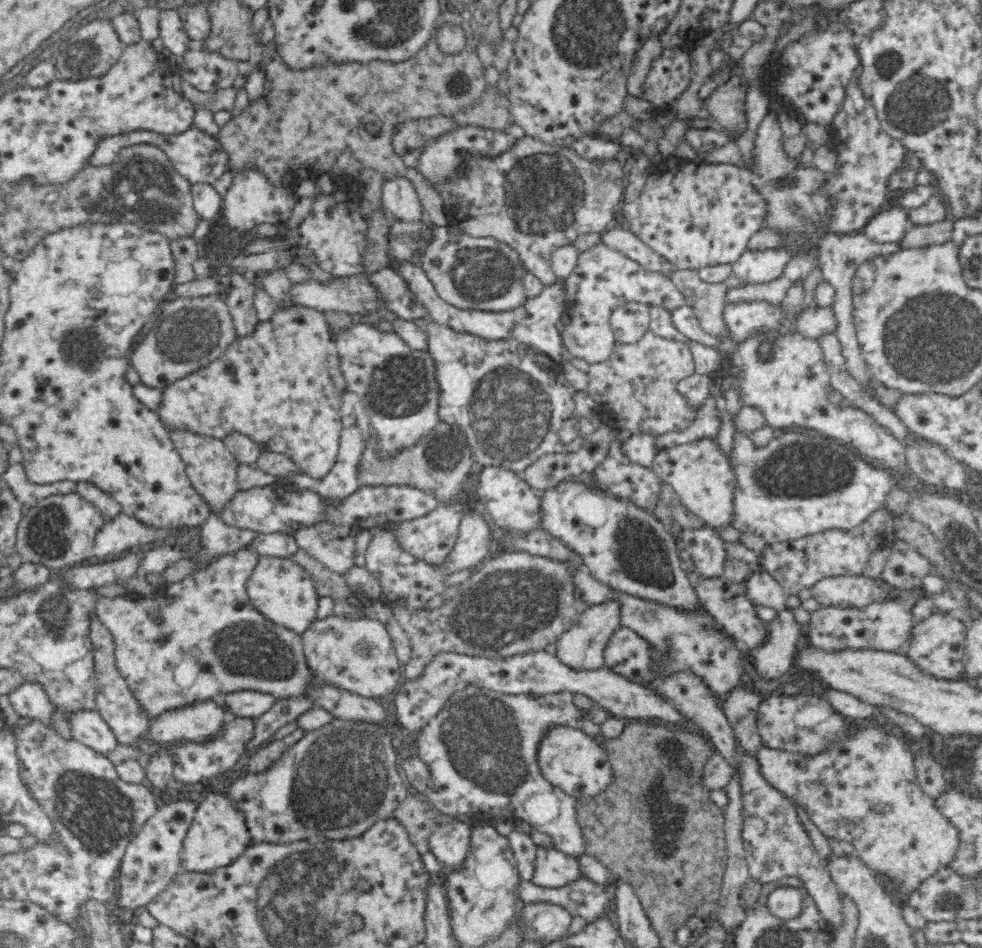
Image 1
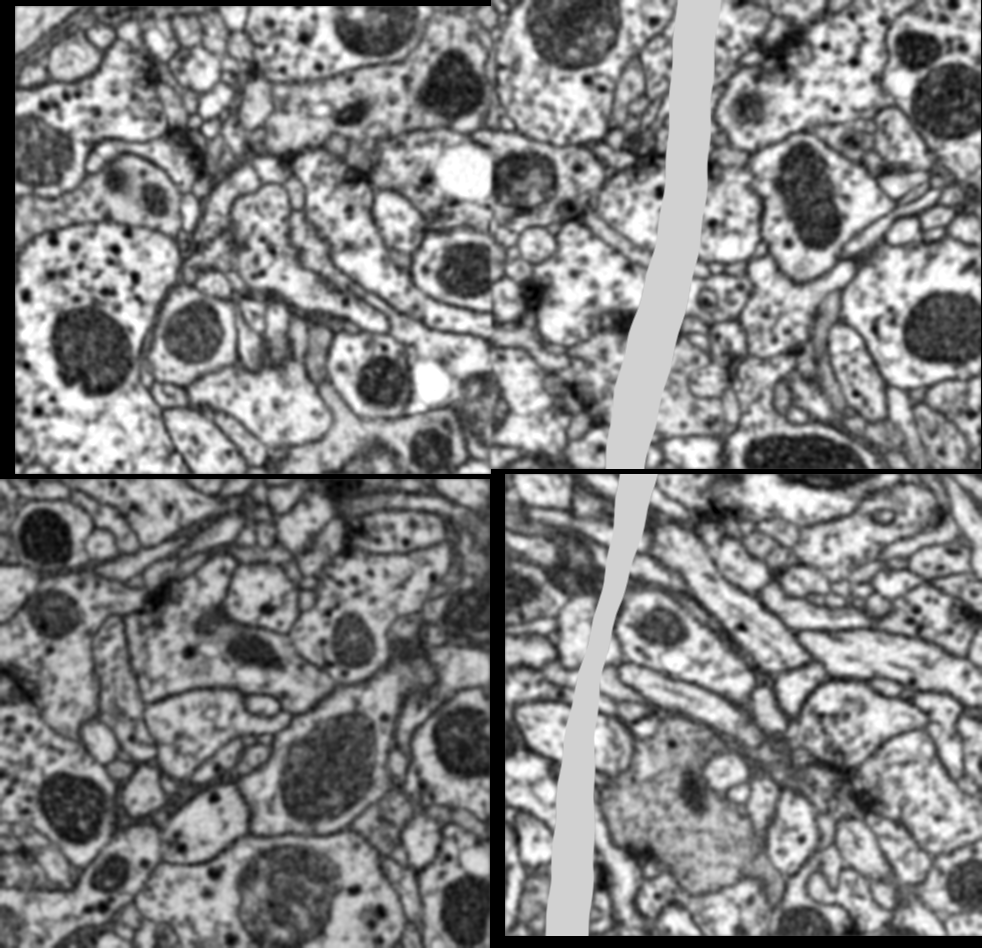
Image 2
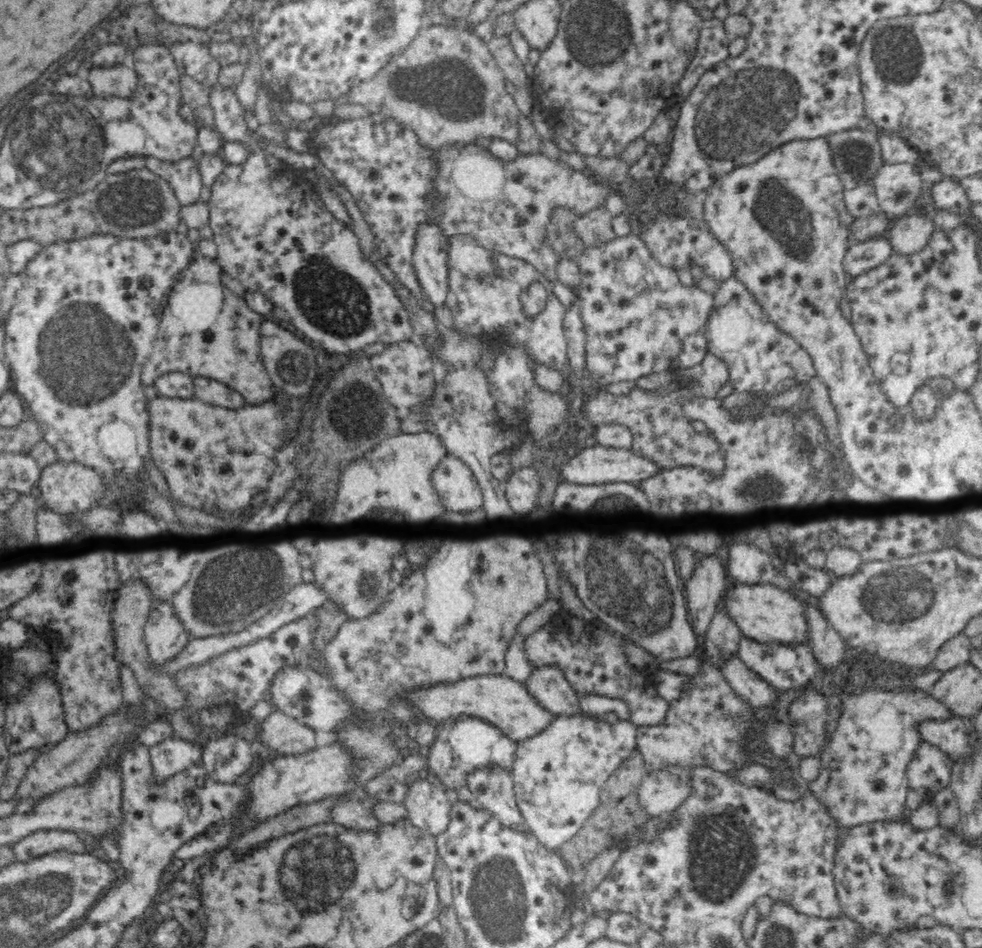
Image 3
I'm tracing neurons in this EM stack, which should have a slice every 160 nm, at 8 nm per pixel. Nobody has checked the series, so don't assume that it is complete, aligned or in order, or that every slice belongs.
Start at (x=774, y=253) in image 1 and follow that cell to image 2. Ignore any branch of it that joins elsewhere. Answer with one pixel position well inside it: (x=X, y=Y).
(x=779, y=318)

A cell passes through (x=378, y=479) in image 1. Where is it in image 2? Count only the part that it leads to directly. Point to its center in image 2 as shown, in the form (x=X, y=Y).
(x=425, y=446)

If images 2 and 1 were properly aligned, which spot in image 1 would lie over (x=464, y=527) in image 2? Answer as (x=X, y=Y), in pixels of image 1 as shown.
(x=484, y=526)

